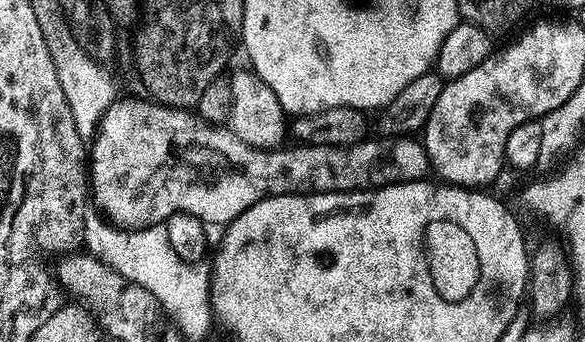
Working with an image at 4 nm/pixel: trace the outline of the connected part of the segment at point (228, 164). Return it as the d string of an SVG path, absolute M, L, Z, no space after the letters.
M121 99L112 101L107 109L106 116L100 122L89 151L89 197L94 208L111 224L124 228L146 229L148 225L162 225L174 215L174 213L188 213L197 219L201 219L208 227L226 227L231 224L237 215L241 215L253 203L257 203L266 197L277 195L297 195L298 193L358 193L365 189L383 189L387 185L400 185L410 181L421 181L428 176L427 171L432 168L432 162L427 157L427 151L423 148L422 140L411 135L396 135L393 137L376 136L376 141L364 139L355 145L345 147L317 147L316 145L292 144L292 149L280 147L277 149L255 149L249 143L237 139L237 135L230 128L211 126L207 121L202 121L194 112L186 109L173 109L166 105L147 101L121 102Z

